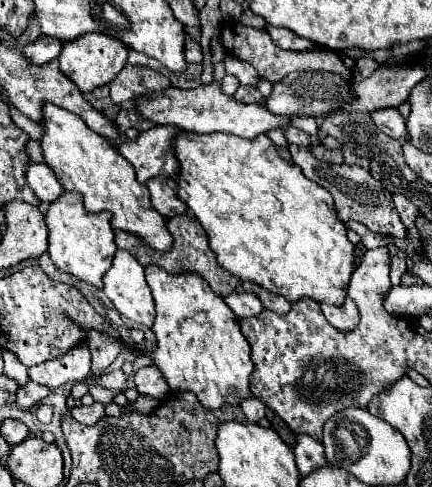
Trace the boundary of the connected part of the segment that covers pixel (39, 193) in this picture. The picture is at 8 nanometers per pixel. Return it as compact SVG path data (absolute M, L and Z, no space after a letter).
M28 163L26 181L40 201L52 203L62 193L62 187L60 187L56 175L44 163Z

